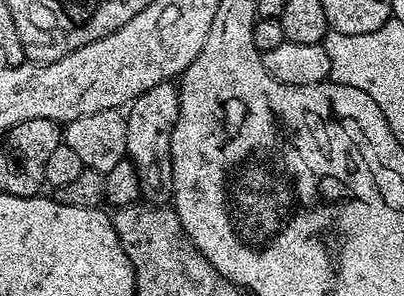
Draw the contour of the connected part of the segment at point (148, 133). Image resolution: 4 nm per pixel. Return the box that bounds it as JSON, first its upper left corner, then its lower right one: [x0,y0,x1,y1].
[125,82,178,205]

